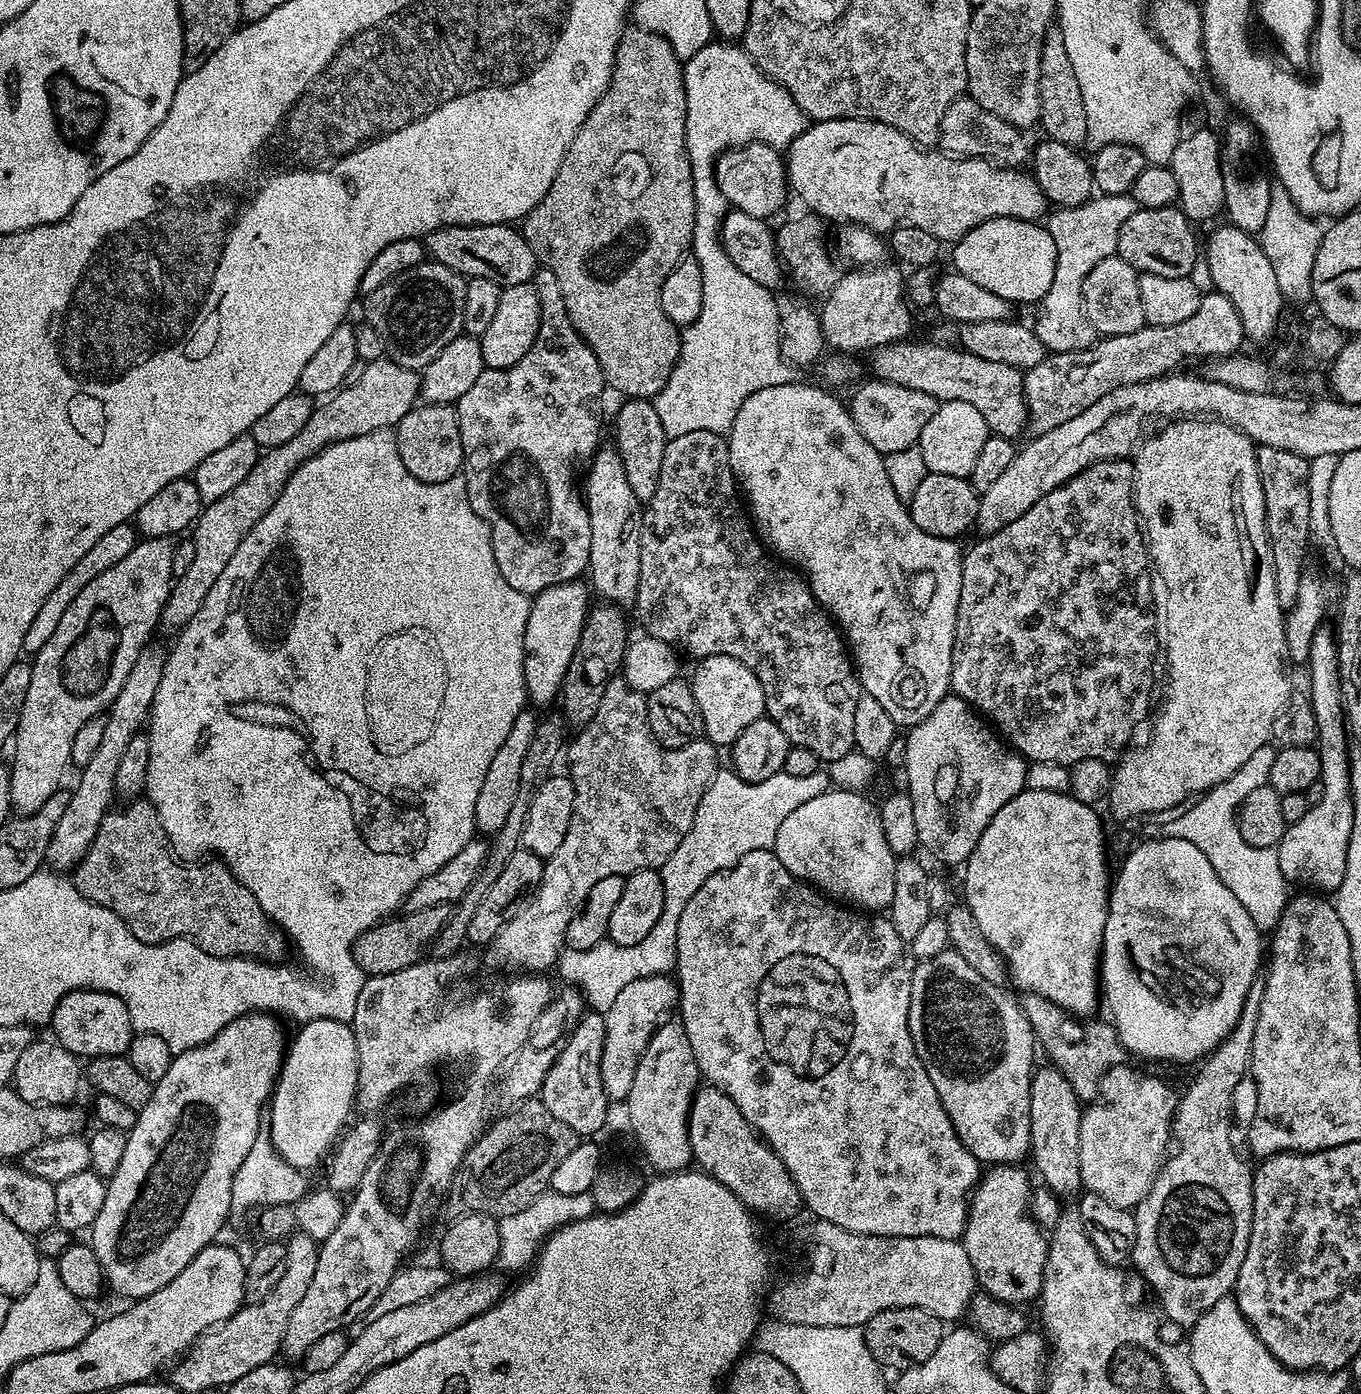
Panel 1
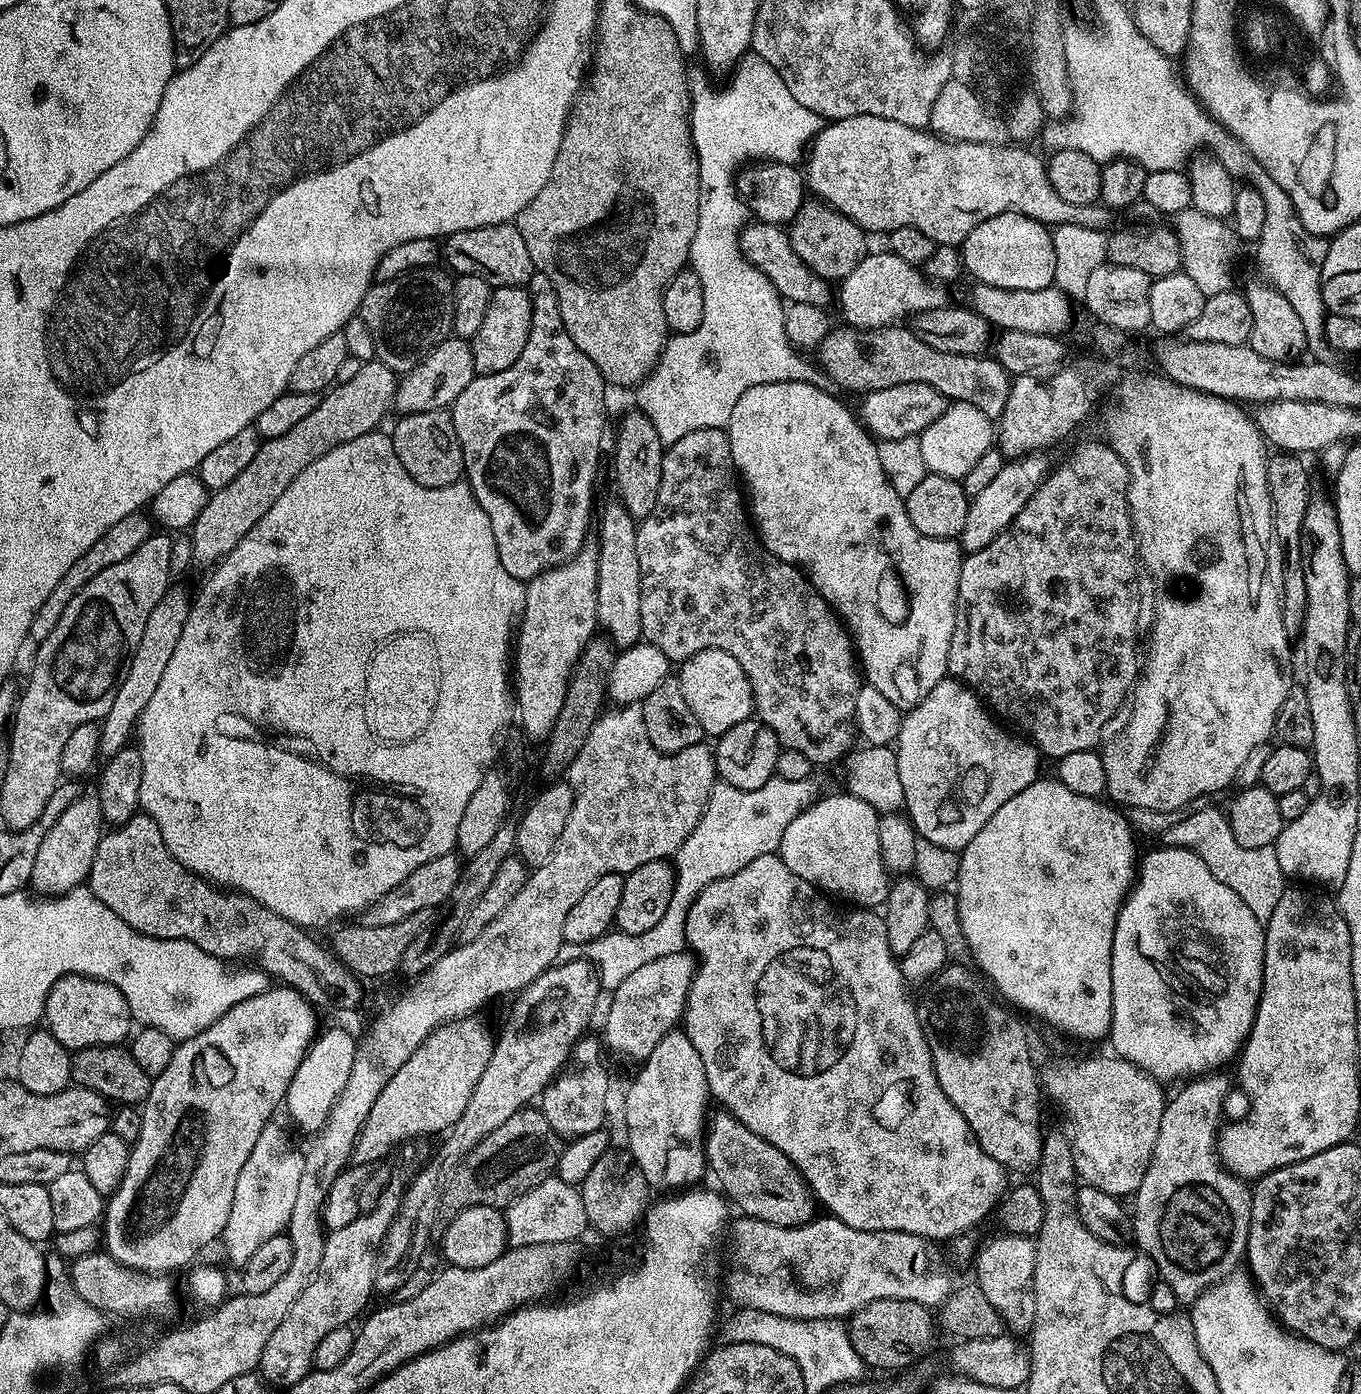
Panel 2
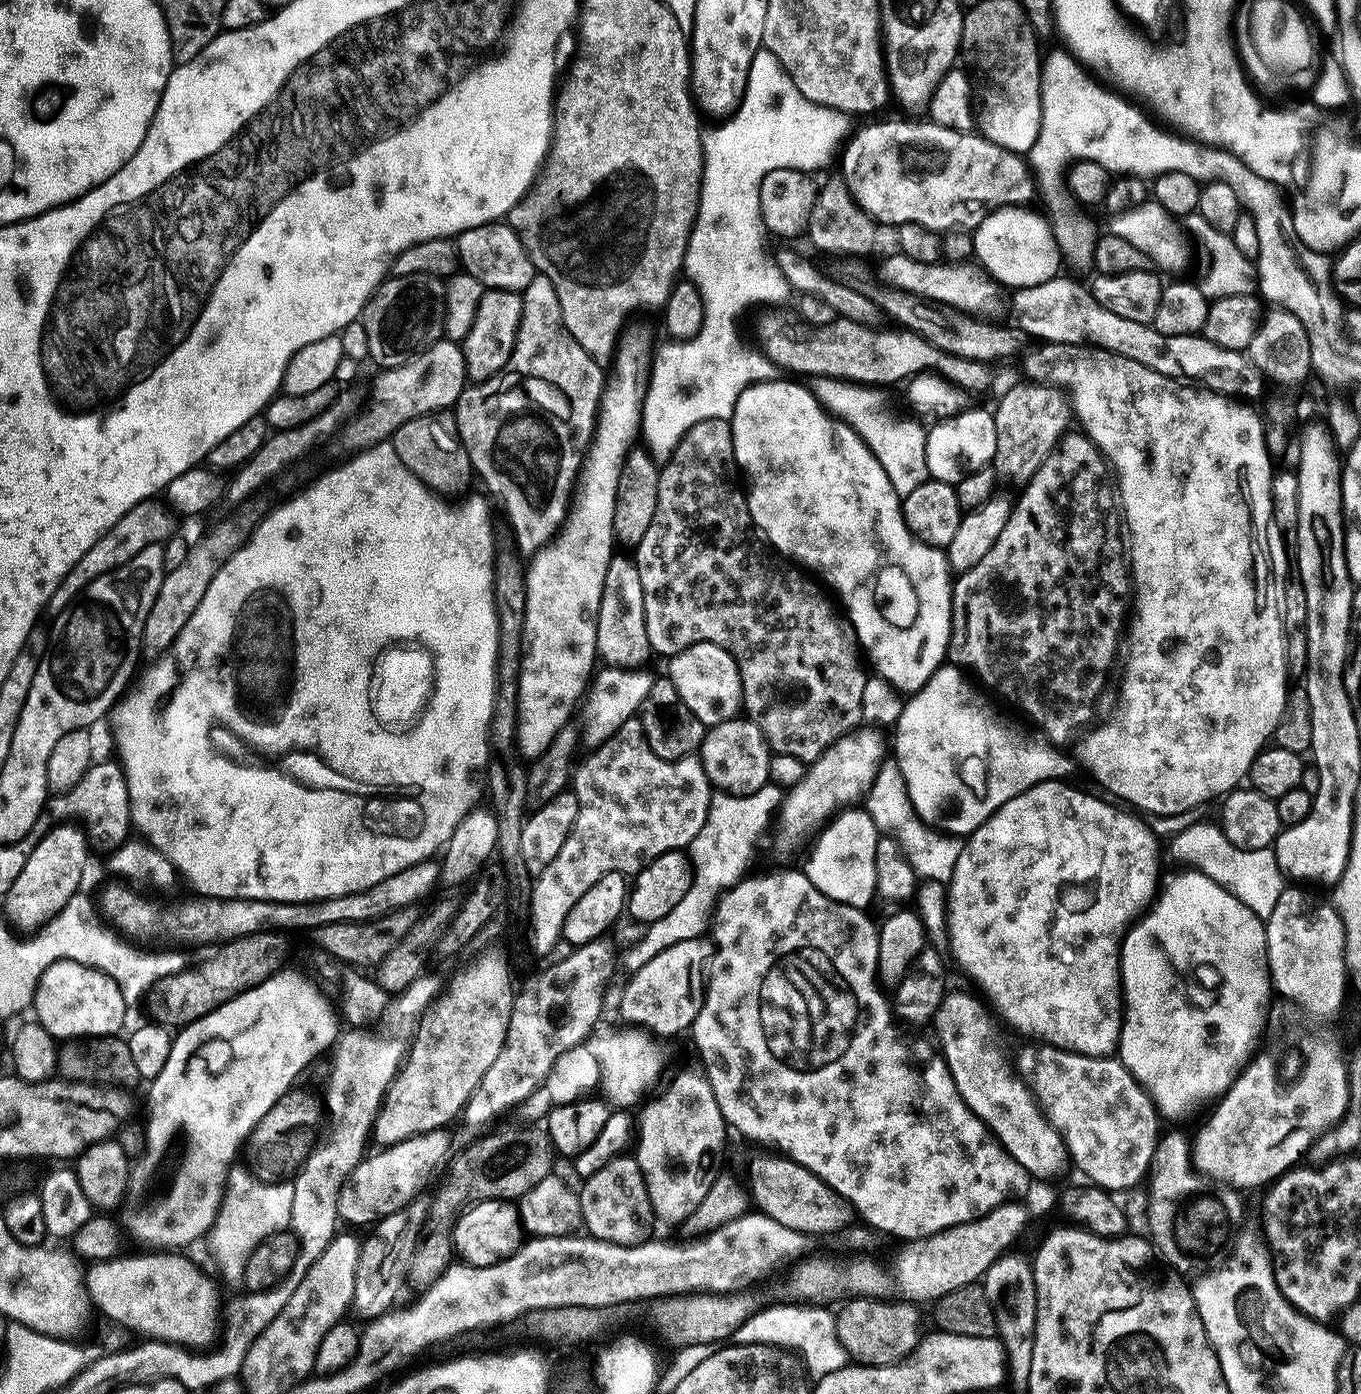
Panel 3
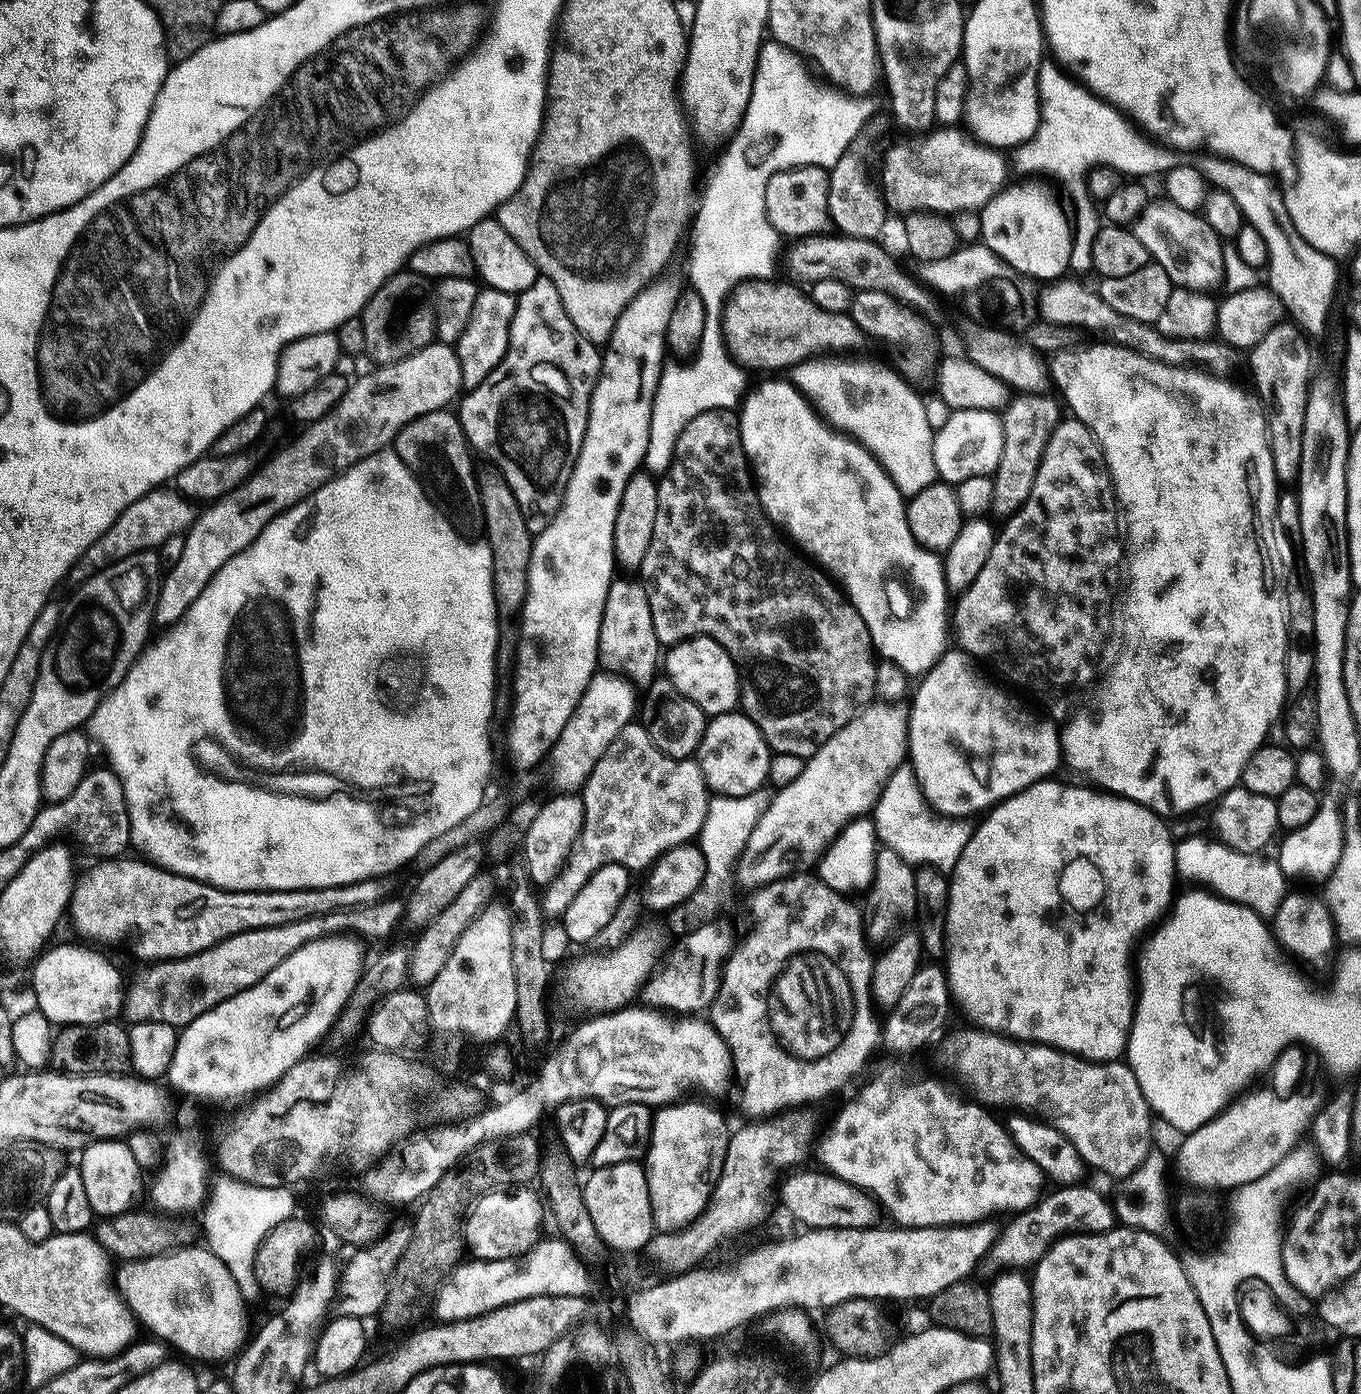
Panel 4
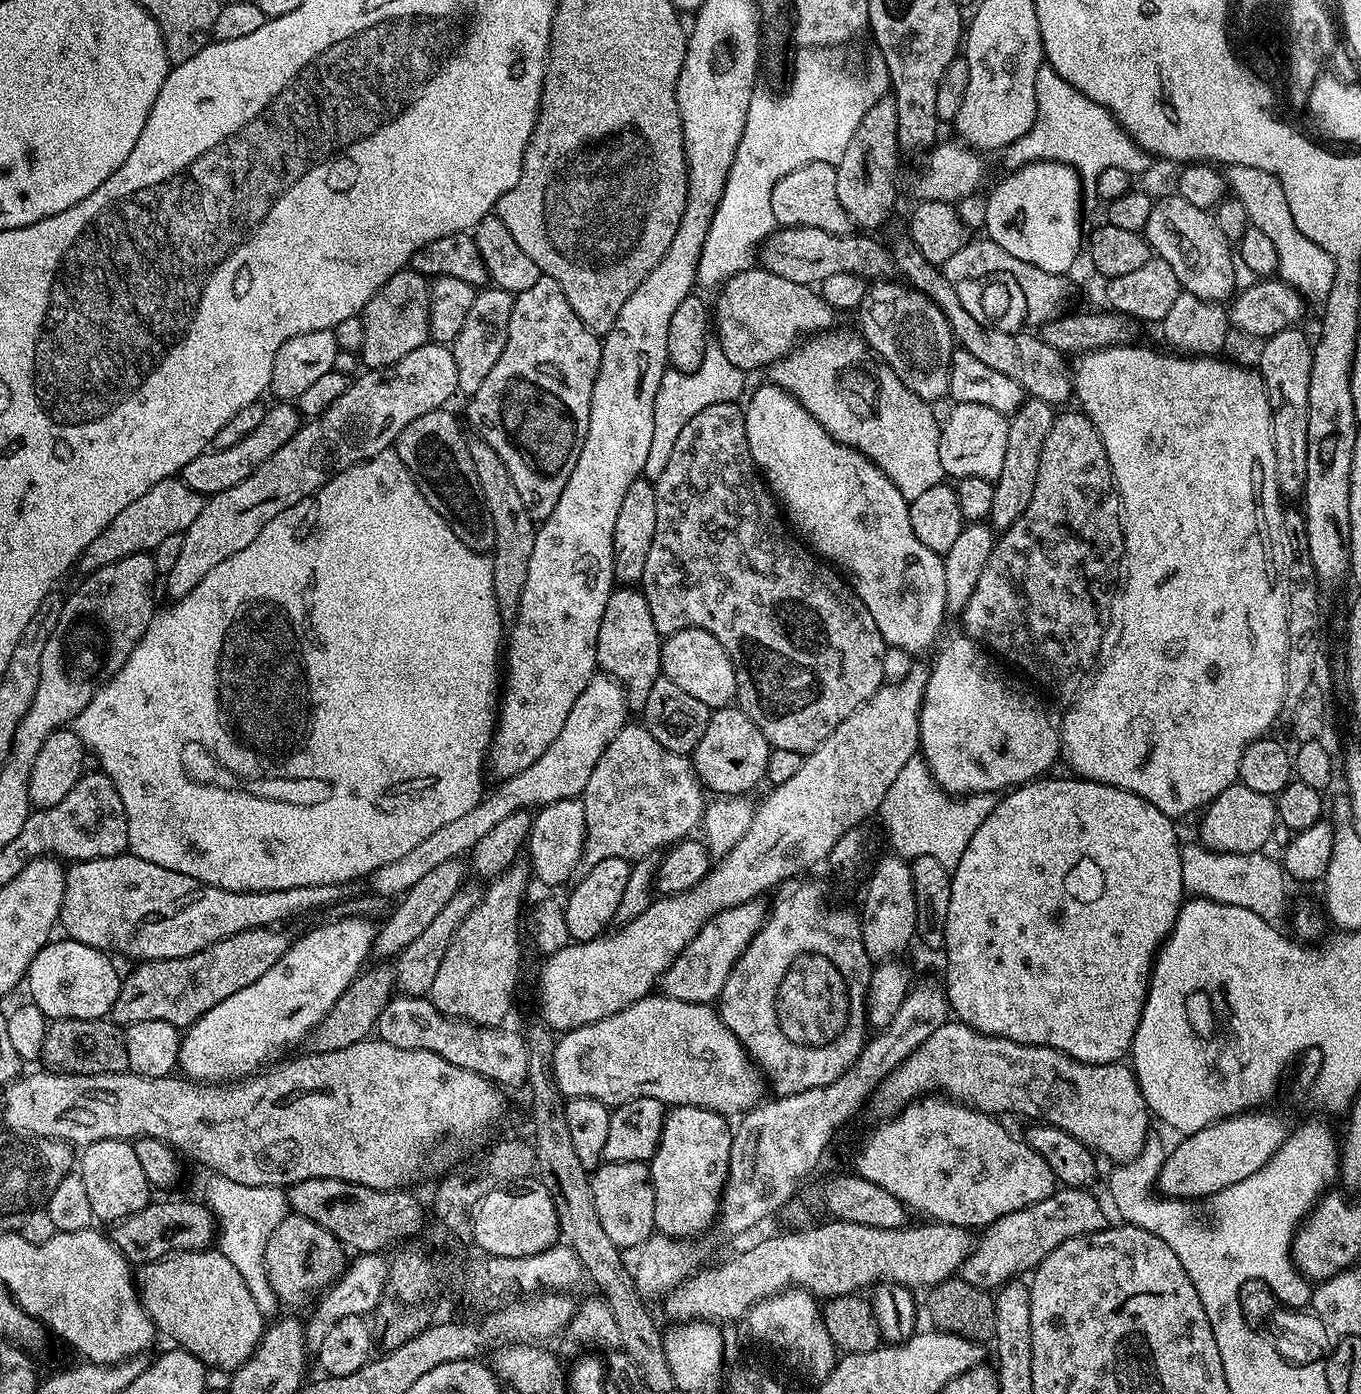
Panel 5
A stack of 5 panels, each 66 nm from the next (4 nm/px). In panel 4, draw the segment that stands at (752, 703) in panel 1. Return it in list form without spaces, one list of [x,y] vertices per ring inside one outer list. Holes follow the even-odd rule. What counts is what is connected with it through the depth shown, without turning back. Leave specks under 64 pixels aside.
[[[708,636],[673,643],[663,653],[662,672],[683,696],[701,708],[705,717],[721,716],[740,704],[740,674],[736,663],[722,646],[718,646],[718,642]]]

